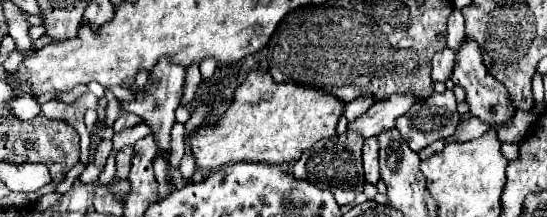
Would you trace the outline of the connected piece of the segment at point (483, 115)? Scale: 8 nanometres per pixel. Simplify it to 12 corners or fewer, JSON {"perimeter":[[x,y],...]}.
{"perimeter":[[464,38],[450,80],[470,114],[504,124],[514,114],[506,88]]}

